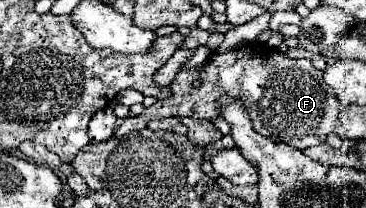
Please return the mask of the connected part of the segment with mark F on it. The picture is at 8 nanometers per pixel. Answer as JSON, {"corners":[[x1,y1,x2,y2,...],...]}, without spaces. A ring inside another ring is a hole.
{"corners":[[260,41,224,53,212,53,210,59,198,67,198,79,201,85,198,91,192,91,190,69,182,69,170,85,172,97,146,107,146,111,138,117,126,117,116,129,116,135,124,137,132,131,140,131,152,119,192,117,214,121,221,117,217,100,222,95,230,95,232,99,242,99,256,133,272,139,274,143,288,143,298,149,306,149,322,143,326,135,338,127,342,111,346,111,332,89,324,83,322,71,314,69,308,59,290,59]]}

